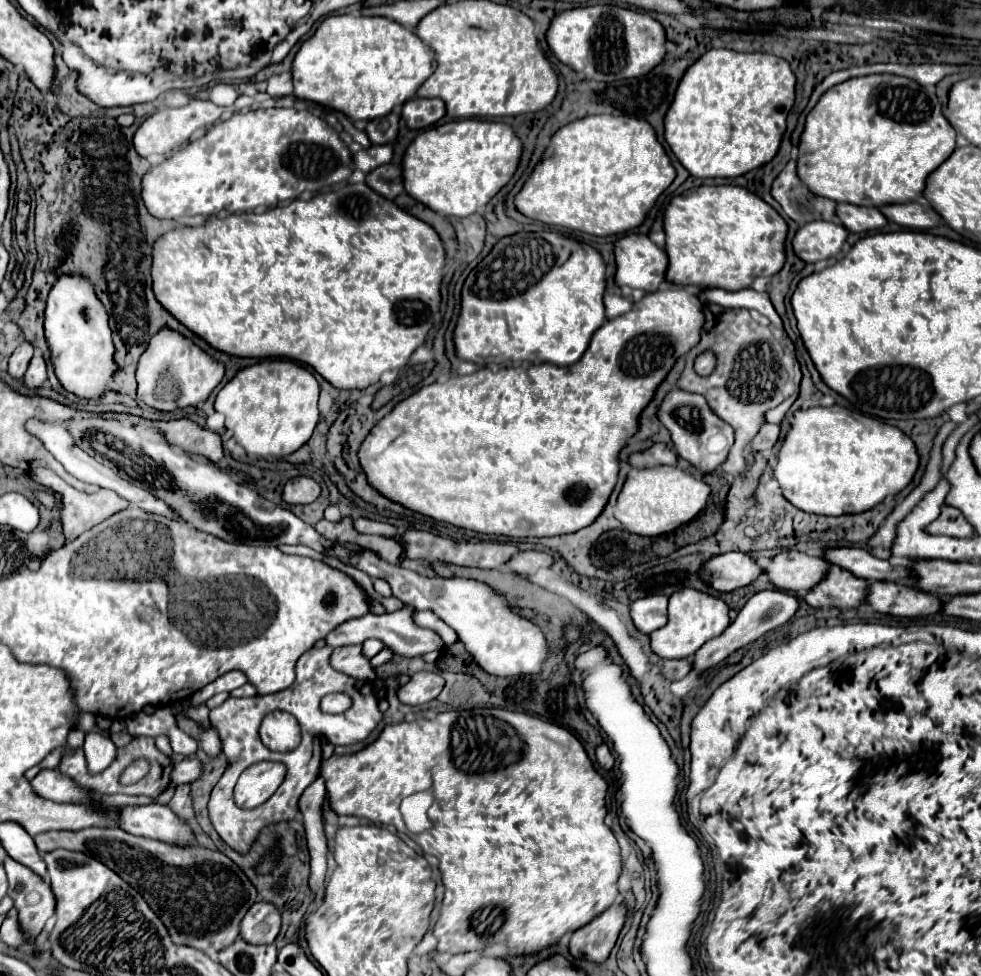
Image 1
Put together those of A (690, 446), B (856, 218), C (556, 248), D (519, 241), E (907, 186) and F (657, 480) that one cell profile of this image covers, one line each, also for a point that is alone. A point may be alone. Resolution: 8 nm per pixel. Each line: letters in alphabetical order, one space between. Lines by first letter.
A
B
C D
E
F

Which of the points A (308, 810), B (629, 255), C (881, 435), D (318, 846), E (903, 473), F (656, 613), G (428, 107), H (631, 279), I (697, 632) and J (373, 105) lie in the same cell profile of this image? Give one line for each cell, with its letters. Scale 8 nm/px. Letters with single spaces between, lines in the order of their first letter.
A D
B H
C E
F
G
I
J

